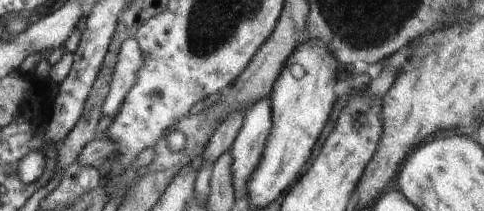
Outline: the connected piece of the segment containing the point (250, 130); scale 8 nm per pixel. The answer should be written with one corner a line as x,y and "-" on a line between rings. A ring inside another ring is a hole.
262,98
246,111
244,123
230,149
232,154
232,185
247,195
246,183
256,171
272,127
272,103

